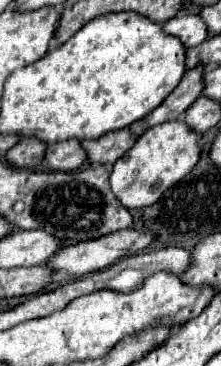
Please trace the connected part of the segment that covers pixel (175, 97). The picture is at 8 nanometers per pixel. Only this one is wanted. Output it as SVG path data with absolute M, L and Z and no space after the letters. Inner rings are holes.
M194 67L186 71L180 85L164 99L164 103L156 107L148 117L144 117L144 131L158 123L182 119L188 107L202 95L202 89L204 89L202 75L204 75L204 67Z

